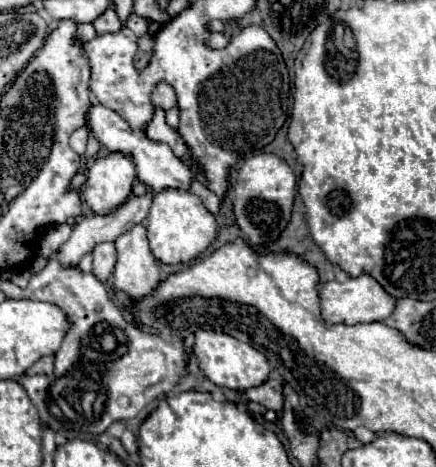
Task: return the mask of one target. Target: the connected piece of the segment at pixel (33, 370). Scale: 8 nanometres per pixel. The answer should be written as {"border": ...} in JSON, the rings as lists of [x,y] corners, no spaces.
{"border":[[[41,357],[25,371],[25,375],[39,375],[39,373],[51,373],[51,371],[53,371],[53,357]]]}

